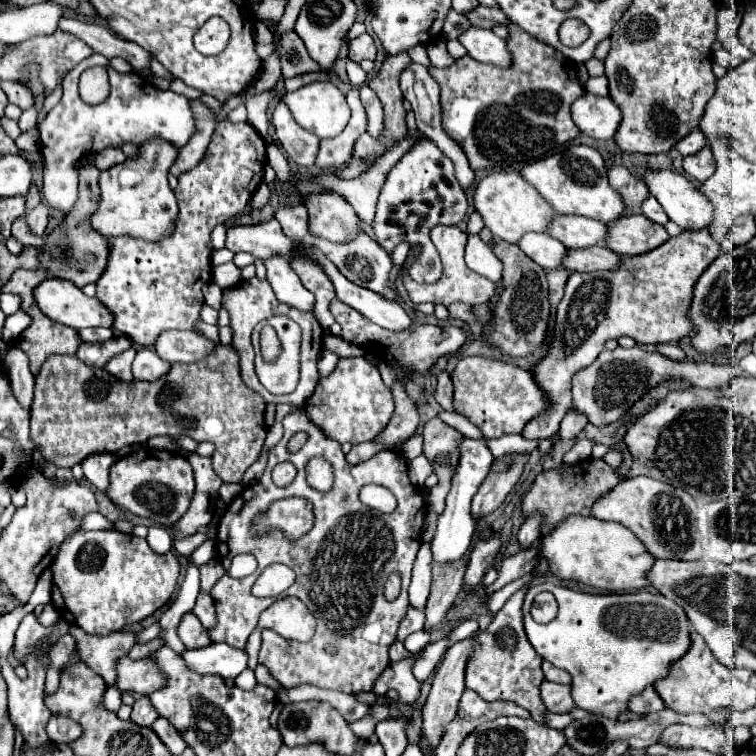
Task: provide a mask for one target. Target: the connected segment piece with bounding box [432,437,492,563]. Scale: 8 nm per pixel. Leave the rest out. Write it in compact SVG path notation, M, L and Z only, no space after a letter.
M462 437L462 439L458 439L458 451L460 451L460 461L454 469L452 487L446 497L446 507L438 517L438 527L436 527L436 533L432 539L432 561L434 563L460 561L464 557L464 553L468 551L470 541L472 541L472 533L476 529L476 523L470 517L470 501L476 495L482 481L486 479L486 475L490 471L490 463L492 463L492 453L488 451L484 441Z

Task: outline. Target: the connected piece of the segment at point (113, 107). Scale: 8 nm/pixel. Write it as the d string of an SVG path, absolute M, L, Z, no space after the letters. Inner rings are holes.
M94 53L90 59L84 59L68 72L62 85L63 95L60 103L50 109L50 113L40 125L40 141L44 145L42 155L46 157L42 195L48 205L64 213L68 213L76 203L78 171L74 163L84 155L98 153L106 147L122 147L126 141L140 145L150 137L168 139L180 149L196 131L188 97L156 89L148 79L142 79L136 73L118 73L108 65L108 59L98 53ZM94 65L108 67L110 97L100 105L86 105L80 99L78 84L81 74Z

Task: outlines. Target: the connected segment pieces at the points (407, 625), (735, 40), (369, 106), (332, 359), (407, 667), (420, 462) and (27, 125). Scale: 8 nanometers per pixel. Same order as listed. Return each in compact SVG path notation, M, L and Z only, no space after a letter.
M410 605L408 611L406 611L406 615L404 615L404 619L400 621L398 637L396 637L396 639L398 639L398 641L404 641L406 635L416 633L416 631L420 631L420 629L424 629L424 611L414 609L414 607Z
M720 7L718 10L718 39L724 43L728 51L732 51L736 57L746 61L754 53L748 47L744 47L738 37L738 29L742 21L740 17L742 17L740 11L734 11L732 7Z
M364 83L360 87L360 99L366 107L366 113L368 113L368 133L378 137L382 133L382 107L380 107L380 101L376 97L376 93Z
M328 349L322 351L322 355L318 359L318 371L320 371L320 375L328 375L328 371L336 367L336 361L338 361L338 355L334 351L328 351Z
M410 657L390 663L390 667L386 667L382 675L376 679L372 693L380 697L380 689L396 689L400 695L400 703L412 707L420 695L420 683L414 679L412 667L414 667L414 659Z
M422 453L422 455L418 455L412 463L410 463L410 467L408 467L408 477L410 477L410 481L416 485L416 487L424 487L424 481L426 481L426 477L432 473L432 463L428 461L428 457Z
M34 107L22 111L22 117L20 117L20 121L18 121L20 129L22 129L22 131L30 131L32 127L36 127L36 117L38 117L38 113L36 113Z

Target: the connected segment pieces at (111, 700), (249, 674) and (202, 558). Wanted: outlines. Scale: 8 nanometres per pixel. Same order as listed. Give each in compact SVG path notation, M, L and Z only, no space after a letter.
M108 687L104 691L104 697L102 697L102 707L106 711L114 711L116 713L120 709L120 705L122 705L122 691L118 687Z
M252 669L242 671L242 673L240 673L240 675L234 679L234 683L236 683L236 687L240 687L240 689L252 689L252 687L256 685L254 671L252 671Z
M210 541L210 543L202 543L202 547L198 547L198 549L190 555L190 559L192 559L192 563L194 563L196 567L202 567L202 565L206 565L214 555L216 555L216 543Z

